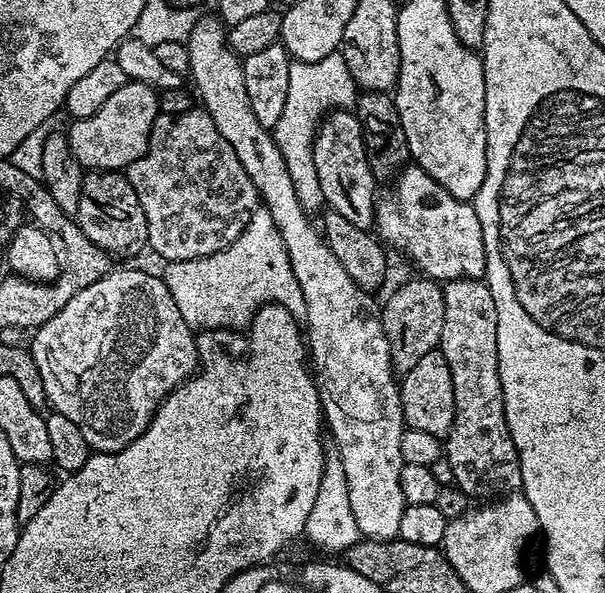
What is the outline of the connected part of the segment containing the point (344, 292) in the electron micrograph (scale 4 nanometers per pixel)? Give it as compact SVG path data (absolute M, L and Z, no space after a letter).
M201 17L186 41L190 52L190 79L192 78L193 84L196 85L195 93L198 95L199 105L204 113L210 116L210 120L214 120L214 128L222 132L226 144L234 148L234 156L238 156L242 168L246 168L246 176L250 176L263 209L270 212L282 236L292 271L298 280L298 288L302 288L302 318L303 321L308 321L306 350L310 355L310 373L320 397L320 409L327 433L328 430L332 433L332 442L336 445L333 446L335 453L340 455L342 469L346 472L346 488L350 492L350 508L354 512L354 520L365 539L374 542L393 541L400 533L402 512L406 505L404 486L400 483L400 477L403 476L404 470L406 471L402 456L402 436L406 427L400 399L400 382L392 368L390 344L380 323L377 303L368 302L369 295L360 290L347 275L338 257L334 256L322 237L321 231L308 223L309 211L304 209L294 192L294 184L290 180L286 162L282 160L282 152L278 152L278 144L272 139L272 130L262 128L262 124L258 124L254 116L254 108L250 108L250 95L246 93L246 76L241 55L235 54L228 46L225 23L221 22L219 17L211 17Z

